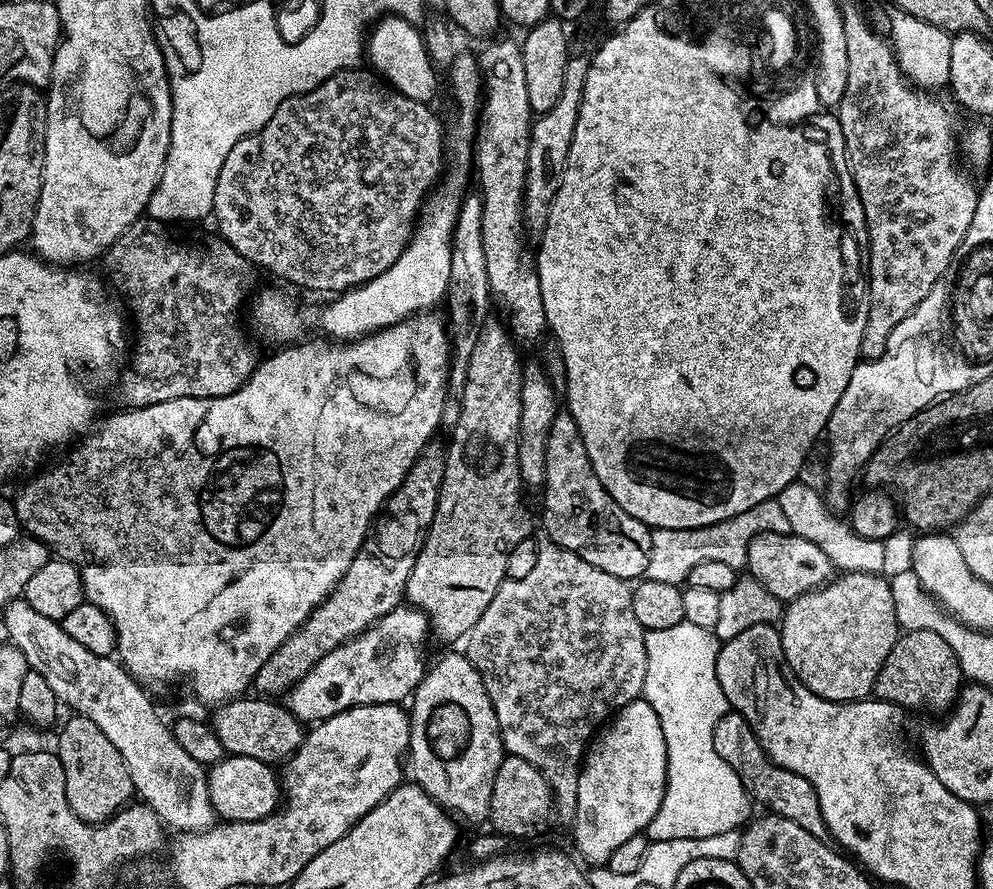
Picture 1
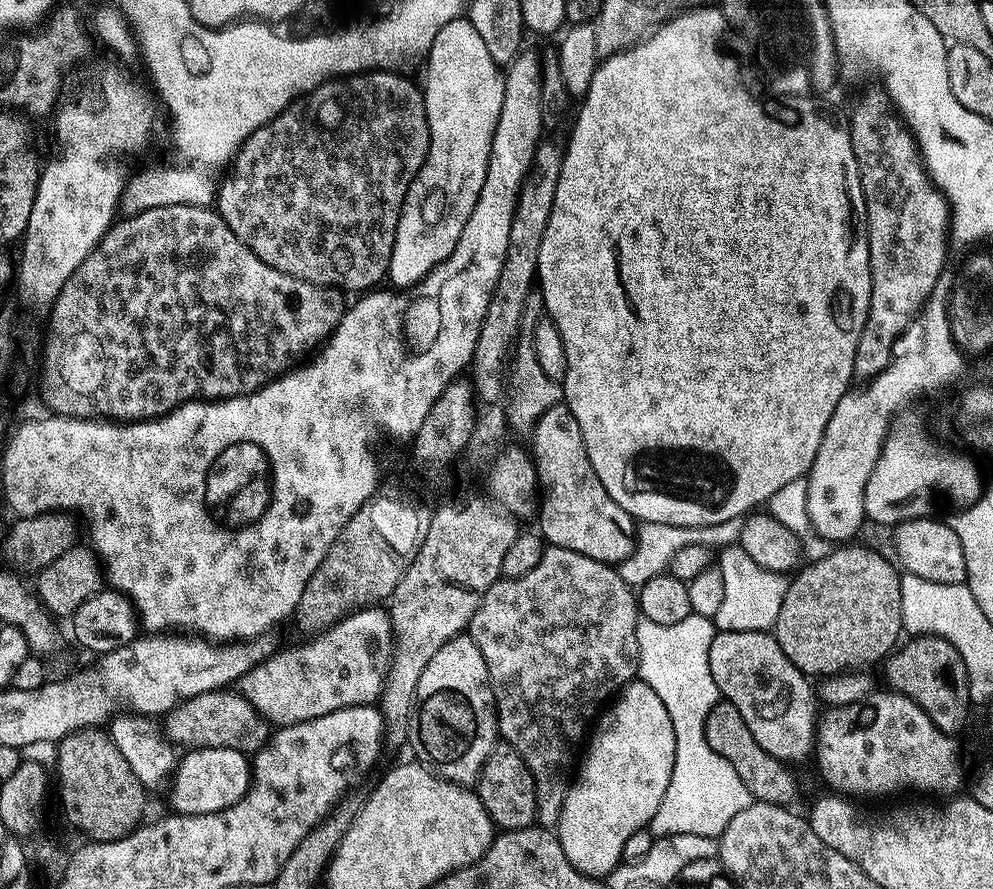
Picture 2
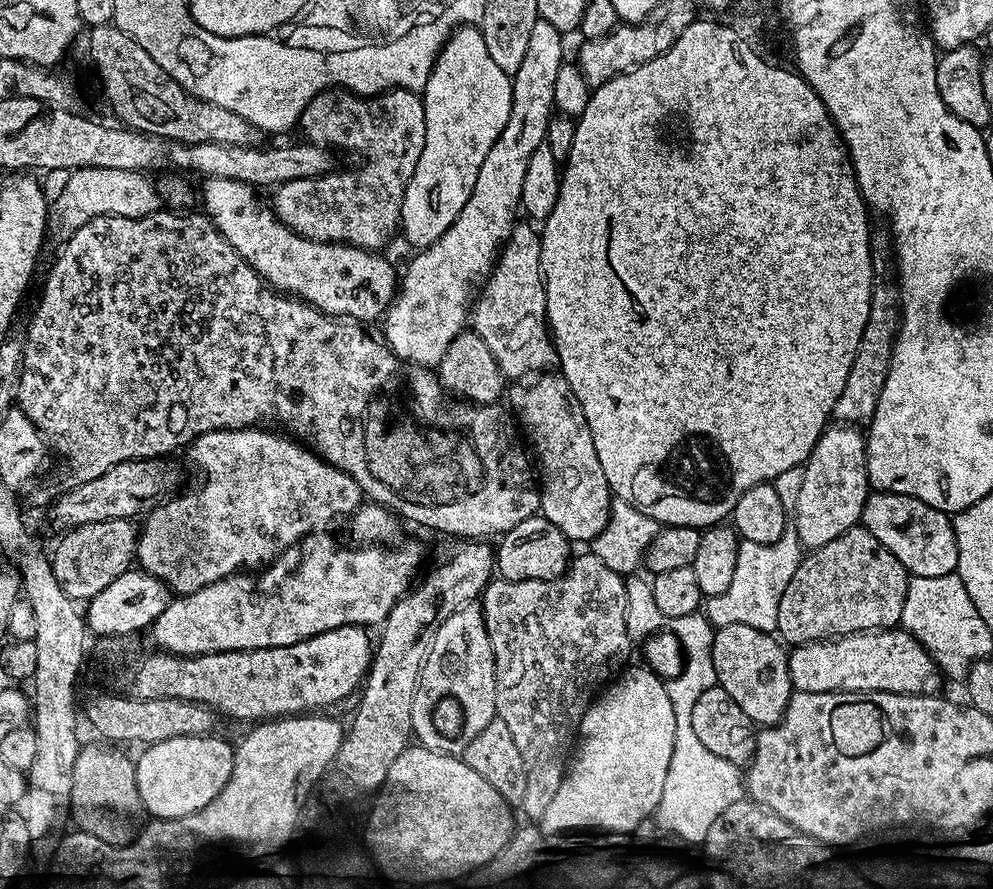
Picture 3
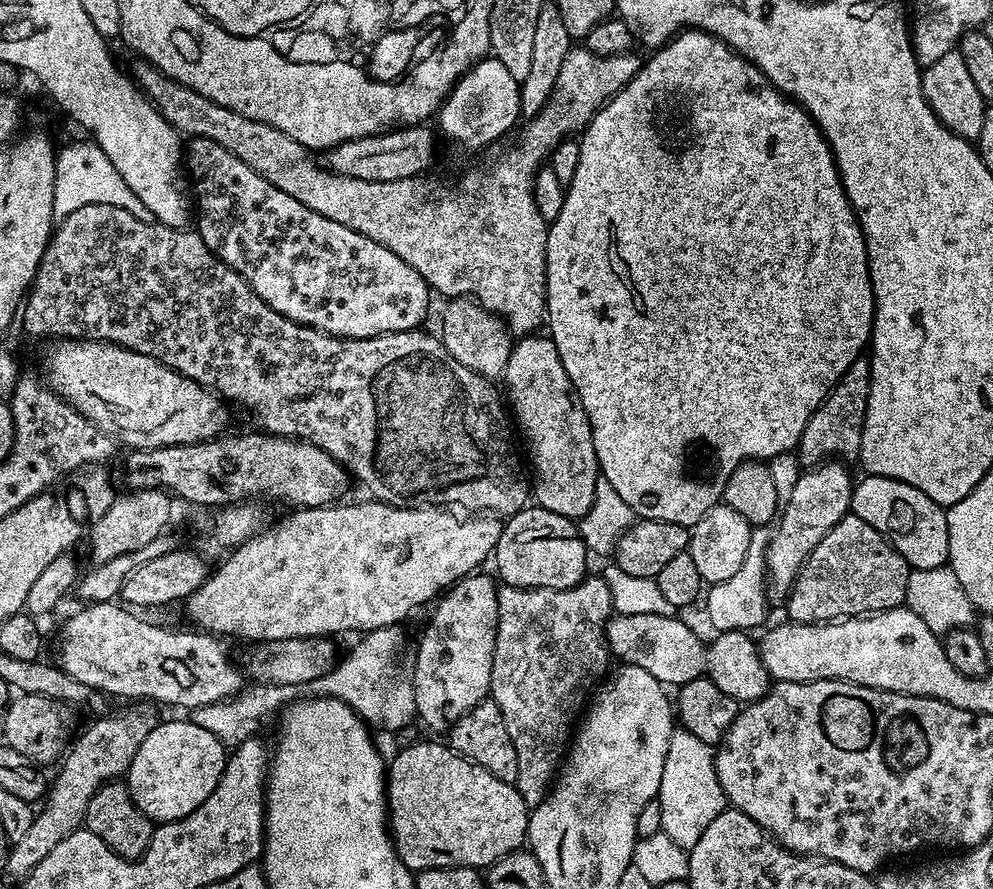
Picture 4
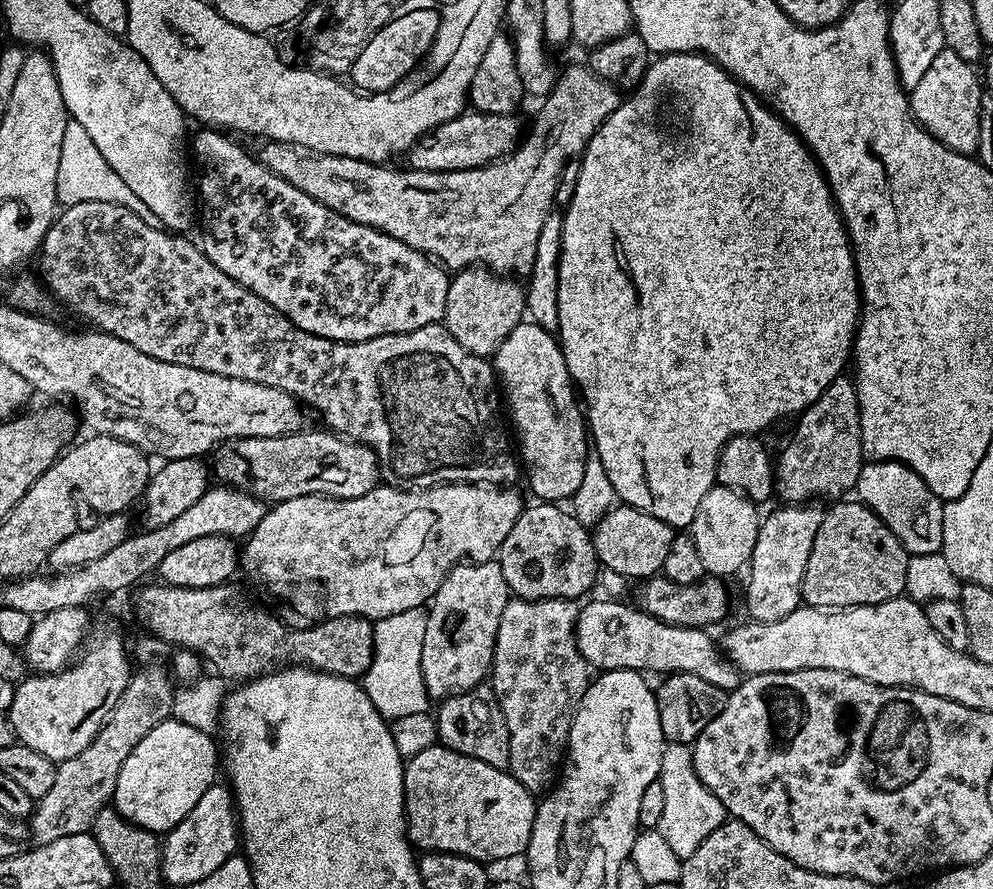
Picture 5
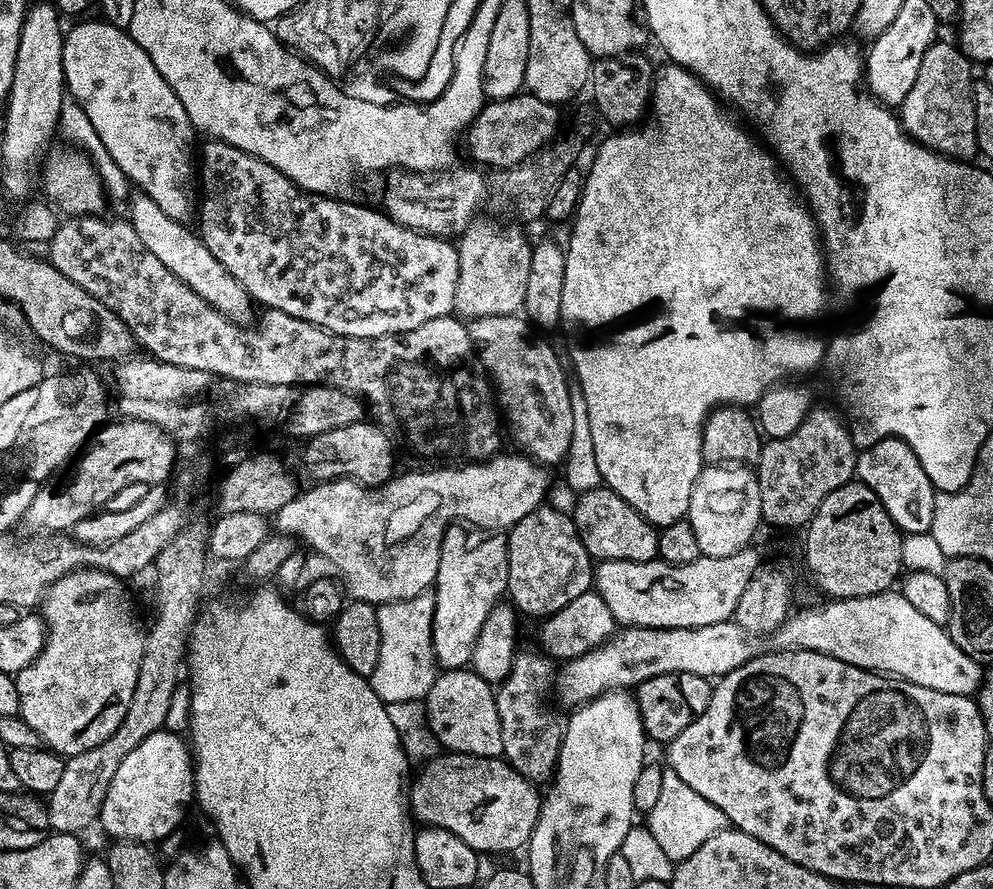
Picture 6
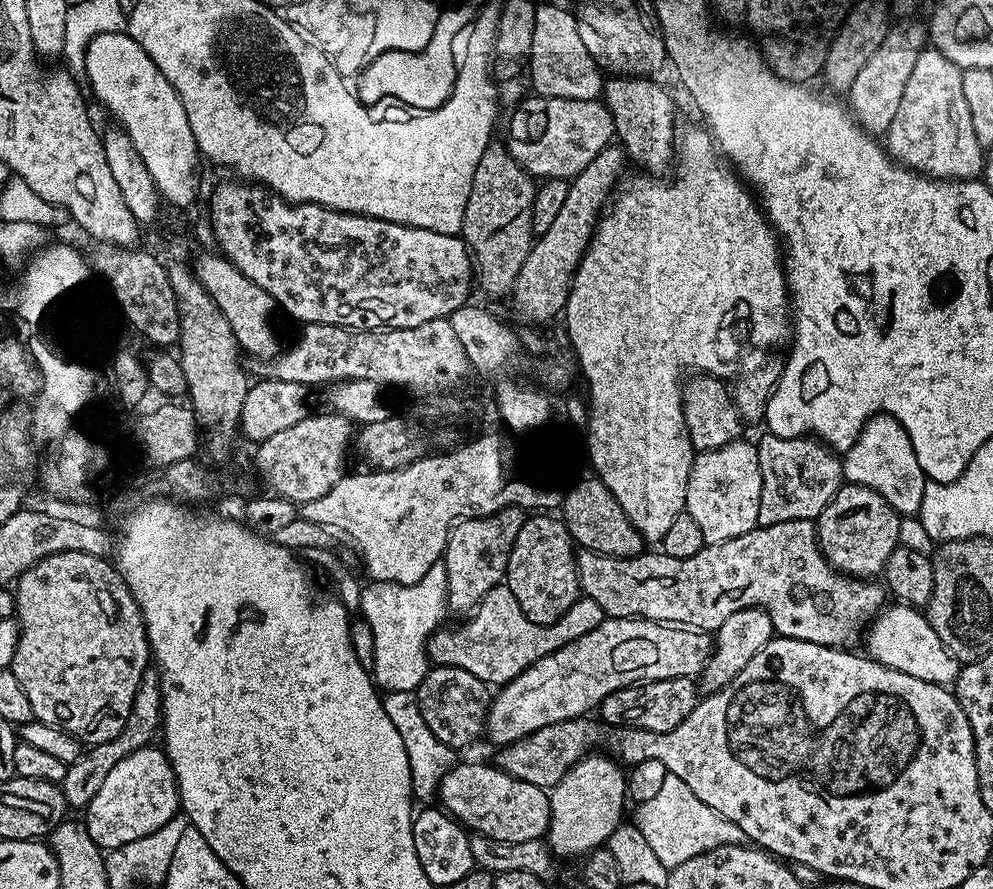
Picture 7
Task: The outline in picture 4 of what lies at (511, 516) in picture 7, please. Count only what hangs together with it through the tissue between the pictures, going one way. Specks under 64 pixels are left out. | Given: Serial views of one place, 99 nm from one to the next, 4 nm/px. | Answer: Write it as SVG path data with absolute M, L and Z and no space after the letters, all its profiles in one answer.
M480 575L465 576L435 601L431 609L432 617L429 618L428 625L420 636L420 645L416 648L416 665L412 668L410 695L412 701L416 703L419 723L424 723L432 732L447 733L455 720L462 718L462 714L474 710L474 706L478 706L490 696L494 646L498 630L498 594L496 593L498 584L491 575L490 577Z

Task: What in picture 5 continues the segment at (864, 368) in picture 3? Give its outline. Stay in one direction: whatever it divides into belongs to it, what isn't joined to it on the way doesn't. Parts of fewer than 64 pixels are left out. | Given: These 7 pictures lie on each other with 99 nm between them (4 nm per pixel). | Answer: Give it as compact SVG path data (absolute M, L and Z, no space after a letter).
M841 374L835 382L830 386L826 386L826 390L810 405L810 407L804 409L799 413L798 419L795 421L796 433L792 436L792 441L785 446L780 452L780 457L777 455L774 460L774 492L777 497L781 496L785 505L790 504L803 504L805 502L815 501L815 496L836 496L832 498L840 498L845 494L851 493L856 487L858 482L858 474L860 469L864 467L866 463L866 457L864 455L864 447L862 446L862 434L860 433L860 407L858 406L858 398L856 397L856 386L851 379L847 380L847 375Z

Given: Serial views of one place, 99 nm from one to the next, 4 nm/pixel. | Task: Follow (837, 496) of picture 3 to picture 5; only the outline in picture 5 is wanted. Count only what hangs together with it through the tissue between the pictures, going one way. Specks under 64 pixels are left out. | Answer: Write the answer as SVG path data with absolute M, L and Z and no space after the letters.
M812 502L780 506L777 512L766 515L759 521L757 542L754 543L752 559L747 565L748 593L744 604L755 622L778 622L794 609L801 607L800 587L810 550L814 546L814 534L822 526L825 509L815 508Z

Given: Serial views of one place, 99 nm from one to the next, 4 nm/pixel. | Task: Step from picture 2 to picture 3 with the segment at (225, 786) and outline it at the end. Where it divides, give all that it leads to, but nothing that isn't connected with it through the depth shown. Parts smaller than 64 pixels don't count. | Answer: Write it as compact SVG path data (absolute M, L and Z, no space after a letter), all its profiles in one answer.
M216 734L166 738L166 742L147 745L141 751L144 753L140 757L137 755L134 760L138 778L138 794L142 798L145 813L157 820L177 820L186 814L194 814L198 810L210 806L210 802L214 802L214 798L218 798L218 794L230 778L233 751L233 745L219 740Z

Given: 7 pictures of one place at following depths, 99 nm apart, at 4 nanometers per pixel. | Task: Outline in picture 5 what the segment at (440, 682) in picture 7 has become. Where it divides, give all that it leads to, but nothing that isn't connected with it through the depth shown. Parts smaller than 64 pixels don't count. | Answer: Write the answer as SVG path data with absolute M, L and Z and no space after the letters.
M487 683L466 690L462 694L447 696L439 701L440 708L434 712L436 735L439 743L454 750L458 754L466 754L470 758L478 758L478 762L486 762L486 766L507 769L509 764L509 730L506 729L506 718L502 718L502 710Z

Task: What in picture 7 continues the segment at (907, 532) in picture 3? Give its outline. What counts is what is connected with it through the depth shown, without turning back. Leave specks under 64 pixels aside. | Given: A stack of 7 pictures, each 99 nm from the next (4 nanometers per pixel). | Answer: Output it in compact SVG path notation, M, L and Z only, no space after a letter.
M881 414L870 417L852 449L843 453L842 459L847 483L870 486L870 490L882 494L882 498L886 498L901 517L919 513L926 477L906 430L894 416Z

